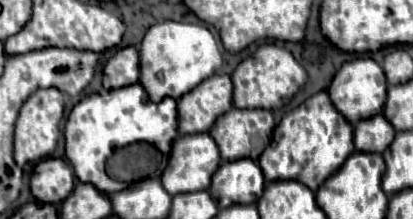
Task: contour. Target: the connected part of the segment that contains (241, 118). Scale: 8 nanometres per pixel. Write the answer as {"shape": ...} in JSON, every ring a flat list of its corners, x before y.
{"shape":[[233,107,231,111,223,113,215,125,211,127,211,137,215,139,223,161,231,161,231,159,259,159,259,155,263,153,263,149,271,143,271,133,275,127,275,119,271,115,271,111,267,109,237,109]]}

